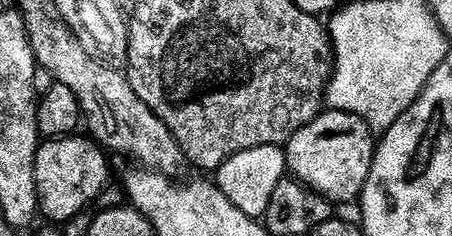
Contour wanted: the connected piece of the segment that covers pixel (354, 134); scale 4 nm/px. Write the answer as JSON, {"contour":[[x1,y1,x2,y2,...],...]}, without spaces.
{"contour":[[325,109,306,128,299,130,296,135,286,144,286,153,288,155,288,170,291,177,303,186,308,186,316,194,322,195,333,204,339,202,352,202,361,197,364,193,364,185,370,176,372,159,376,156,377,139,374,137,374,131,364,119,356,114,347,114,341,110]]}

